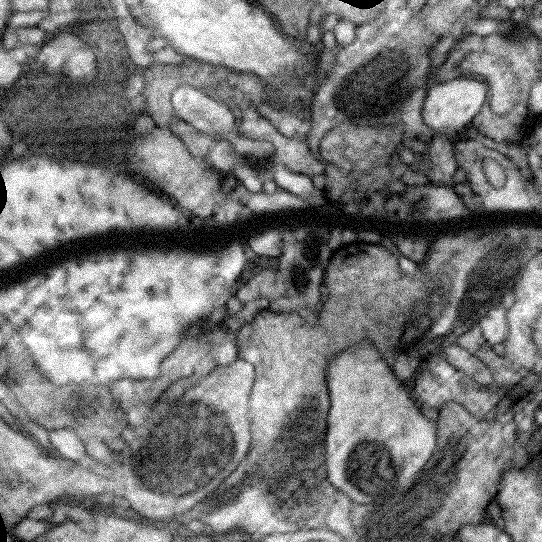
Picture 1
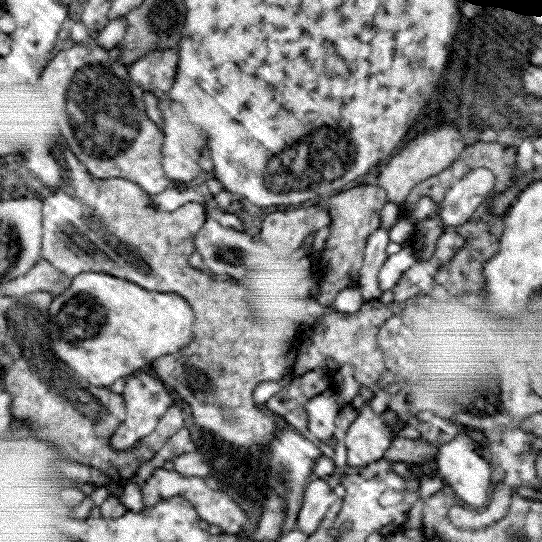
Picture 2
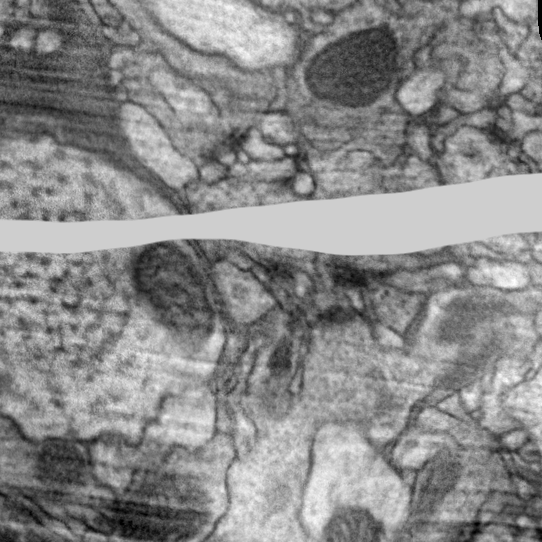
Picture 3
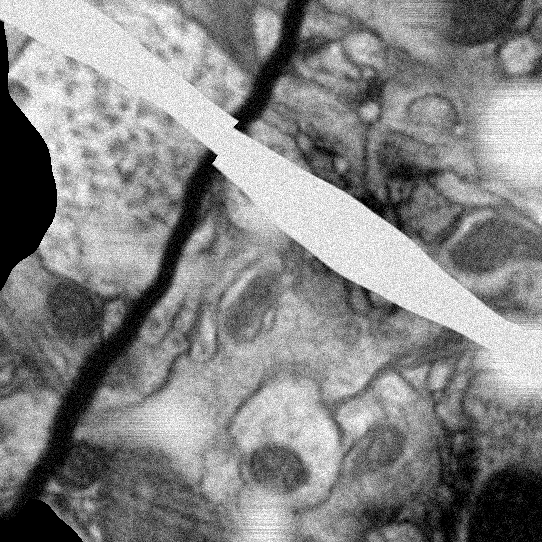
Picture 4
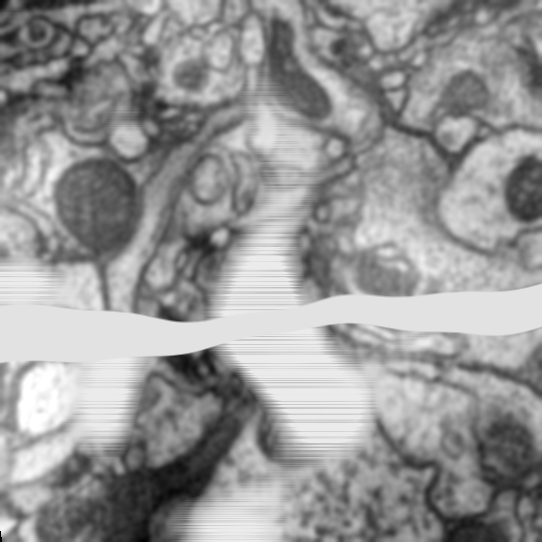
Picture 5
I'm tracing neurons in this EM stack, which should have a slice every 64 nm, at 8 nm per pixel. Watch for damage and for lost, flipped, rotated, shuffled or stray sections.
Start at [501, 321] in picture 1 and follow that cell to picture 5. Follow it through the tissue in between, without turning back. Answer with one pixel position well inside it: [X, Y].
[388, 81]

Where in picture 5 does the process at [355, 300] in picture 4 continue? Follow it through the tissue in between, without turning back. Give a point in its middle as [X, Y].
[304, 88]

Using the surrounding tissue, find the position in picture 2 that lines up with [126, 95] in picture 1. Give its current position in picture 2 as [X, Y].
[497, 123]

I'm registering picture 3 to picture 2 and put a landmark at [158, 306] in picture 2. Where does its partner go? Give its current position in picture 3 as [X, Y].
[324, 456]

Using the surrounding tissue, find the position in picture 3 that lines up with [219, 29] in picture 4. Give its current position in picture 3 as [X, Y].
[95, 142]

